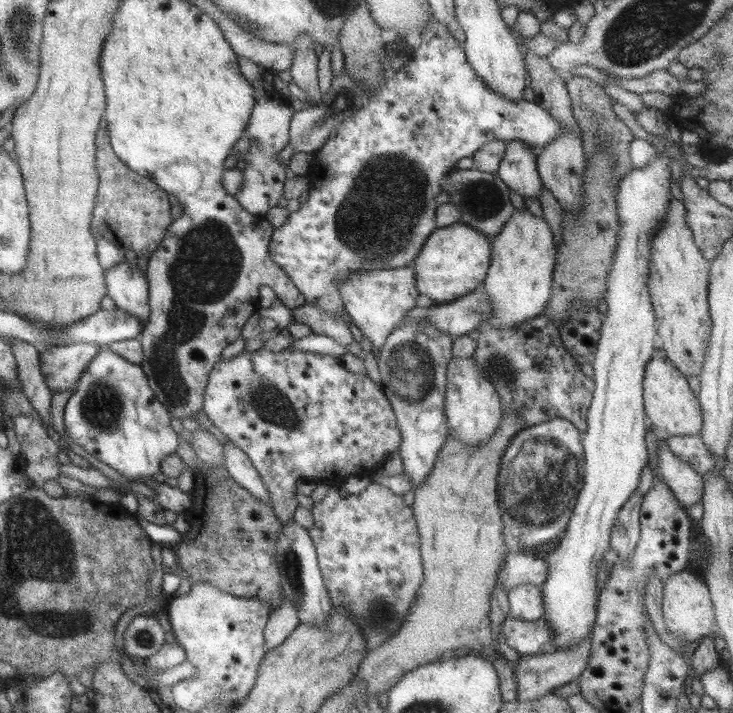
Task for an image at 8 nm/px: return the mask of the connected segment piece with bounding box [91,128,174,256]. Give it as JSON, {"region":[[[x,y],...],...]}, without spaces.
{"region":[[[101,128],[97,133],[95,145],[99,185],[91,222],[93,236],[102,236],[116,246],[125,246],[137,256],[150,255],[158,248],[168,227],[174,222],[168,192],[149,178],[128,168],[118,158],[113,151],[107,128]]]}

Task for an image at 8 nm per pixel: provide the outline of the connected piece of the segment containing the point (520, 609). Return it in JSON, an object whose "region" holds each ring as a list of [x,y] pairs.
{"region":[[[521,584],[507,593],[509,617],[534,622],[543,618],[544,607],[541,587],[534,584]]]}

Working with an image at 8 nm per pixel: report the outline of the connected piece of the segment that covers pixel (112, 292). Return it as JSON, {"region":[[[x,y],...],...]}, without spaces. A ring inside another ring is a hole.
{"region":[[[124,260],[105,271],[105,281],[107,295],[114,300],[117,308],[137,318],[144,327],[150,318],[151,308],[149,305],[149,281],[147,277],[142,275],[140,267],[137,264],[129,264],[127,260]]]}

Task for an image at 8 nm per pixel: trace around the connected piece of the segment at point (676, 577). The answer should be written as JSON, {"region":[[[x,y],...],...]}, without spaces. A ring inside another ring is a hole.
{"region":[[[684,570],[665,578],[663,583],[662,614],[668,630],[686,642],[701,640],[711,634],[716,625],[715,608],[703,577]]]}

